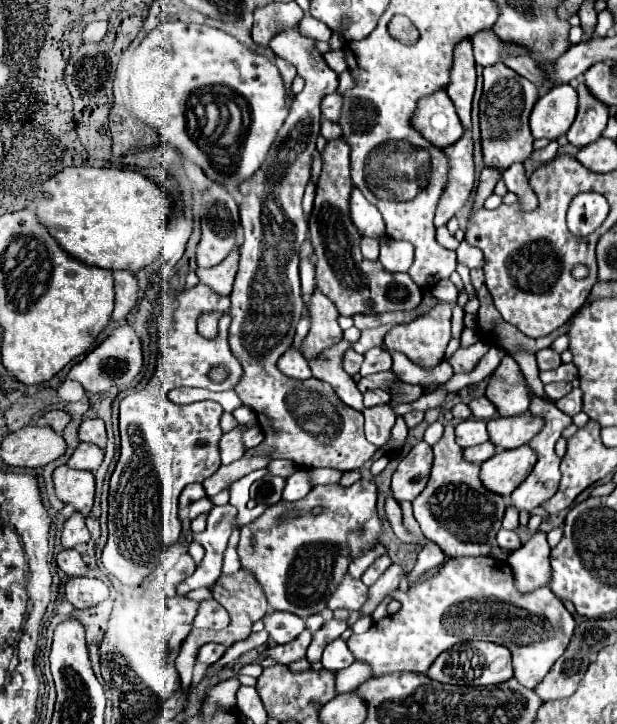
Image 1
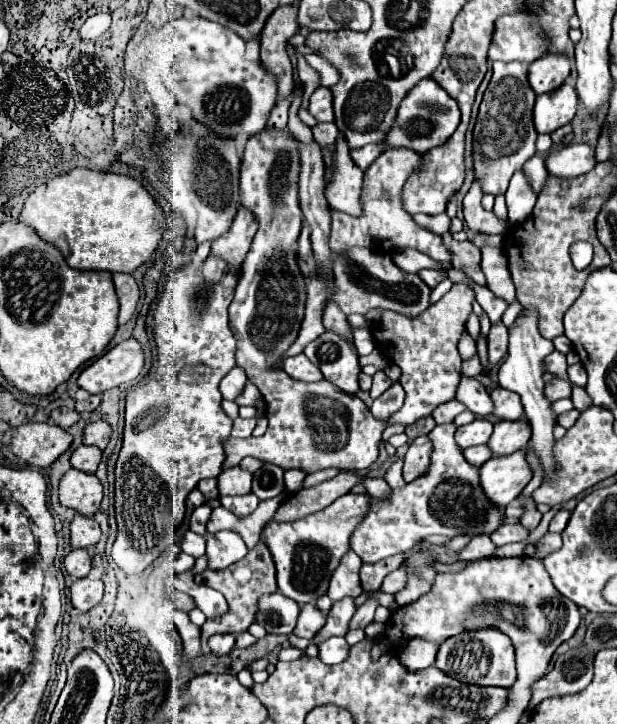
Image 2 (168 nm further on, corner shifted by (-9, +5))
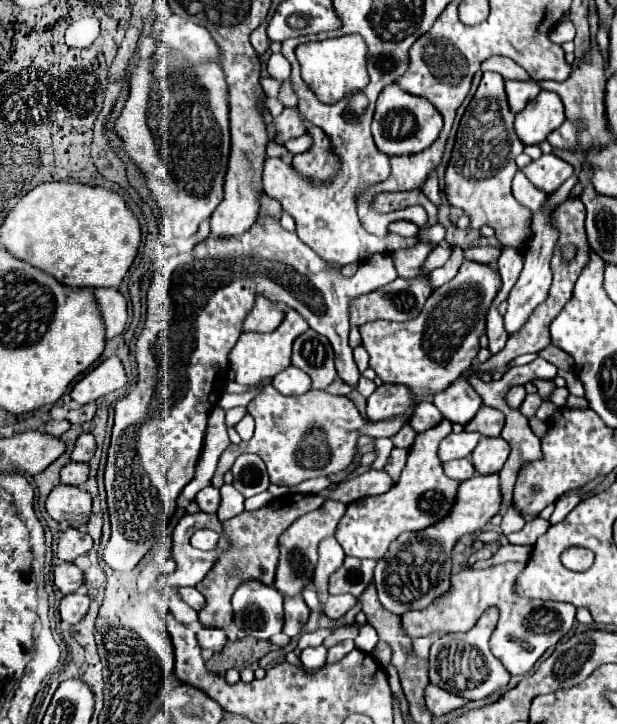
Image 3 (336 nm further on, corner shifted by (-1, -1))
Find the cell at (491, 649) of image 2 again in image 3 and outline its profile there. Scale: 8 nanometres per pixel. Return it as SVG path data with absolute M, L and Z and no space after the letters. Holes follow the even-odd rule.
M489 607L473 629L465 633L445 633L431 645L429 657L429 681L449 693L455 693L467 701L483 699L497 689L505 689L509 683L509 671L489 651L489 637L497 625L499 611Z

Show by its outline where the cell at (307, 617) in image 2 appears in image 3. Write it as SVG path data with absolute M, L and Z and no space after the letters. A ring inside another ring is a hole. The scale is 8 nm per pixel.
M285 597L285 623L283 623L283 633L293 637L301 633L303 625L309 619L309 607L305 605L303 597Z

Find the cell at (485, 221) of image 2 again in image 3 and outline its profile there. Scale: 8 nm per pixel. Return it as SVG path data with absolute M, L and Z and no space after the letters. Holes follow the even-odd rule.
M451 247L449 249L433 249L431 255L427 257L427 261L423 263L423 271L431 273L435 267L441 267L449 259L449 255L451 255Z

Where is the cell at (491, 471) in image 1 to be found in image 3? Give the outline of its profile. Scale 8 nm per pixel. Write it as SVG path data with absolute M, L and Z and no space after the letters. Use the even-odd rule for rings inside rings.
M475 475L473 479L467 479L459 485L453 509L445 519L425 527L423 531L401 533L389 545L389 551L377 561L375 567L375 585L381 605L395 615L403 615L407 609L425 609L433 603L433 599L443 595L449 589L449 577L453 567L451 551L455 543L463 535L481 531L487 521L499 511L499 505L499 475Z

